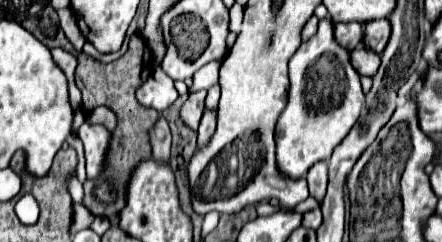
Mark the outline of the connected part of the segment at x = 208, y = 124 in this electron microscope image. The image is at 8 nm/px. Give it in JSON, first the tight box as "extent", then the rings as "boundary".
{"extent":[197,110,217,148],"boundary":[[[205,110],[201,124],[199,124],[199,138],[197,138],[197,148],[201,148],[203,144],[207,144],[207,140],[211,140],[211,136],[215,134],[215,122],[217,122],[217,114]]]}

